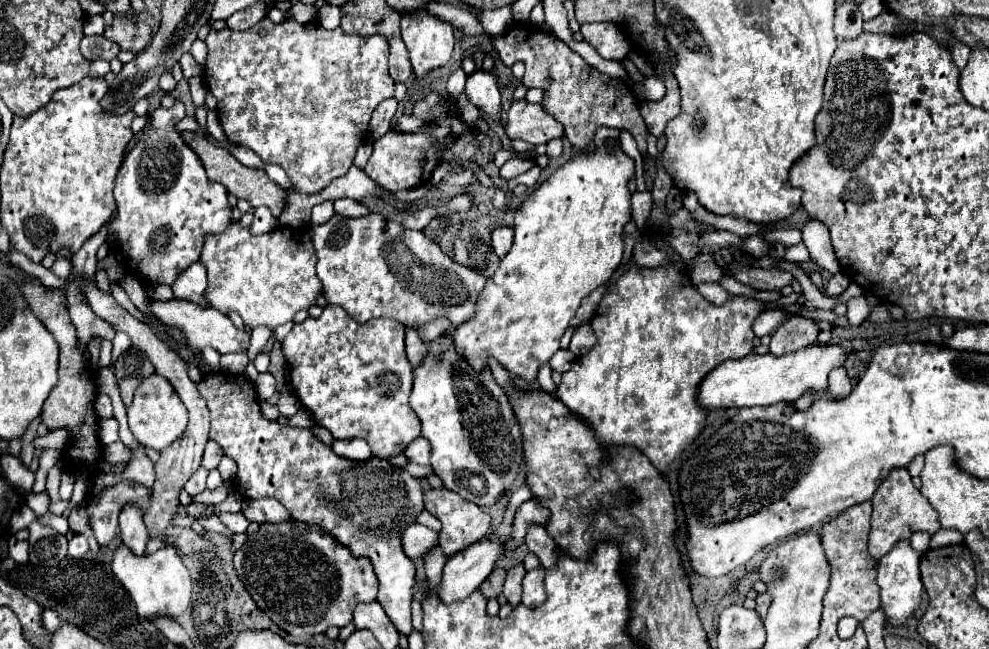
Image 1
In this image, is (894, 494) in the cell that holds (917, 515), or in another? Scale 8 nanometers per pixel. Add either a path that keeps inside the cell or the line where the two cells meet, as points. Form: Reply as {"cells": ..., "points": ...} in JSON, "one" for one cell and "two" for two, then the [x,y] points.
{"cells":"one","points":[[907,504]]}

